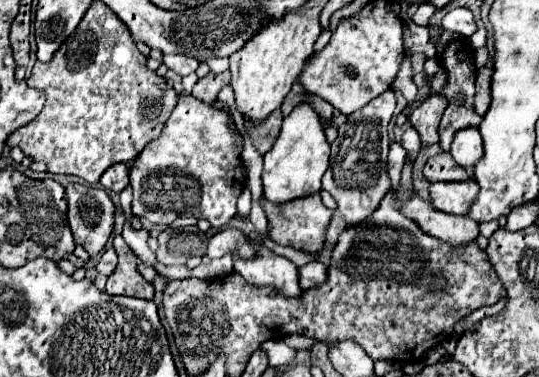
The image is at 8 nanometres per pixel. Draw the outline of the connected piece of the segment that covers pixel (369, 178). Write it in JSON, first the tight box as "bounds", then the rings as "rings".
{"bounds":[323,89,395,227],"rings":[[[389,89],[383,95],[379,95],[377,99],[373,99],[371,103],[367,103],[363,109],[347,115],[347,123],[343,123],[337,129],[339,135],[331,143],[331,161],[329,161],[327,173],[323,175],[323,189],[327,189],[335,197],[337,209],[345,217],[347,227],[351,223],[359,223],[361,219],[365,219],[365,215],[371,215],[377,209],[383,195],[389,191],[389,175],[385,175],[385,159],[387,159],[387,151],[389,151],[387,125],[389,125],[389,119],[393,115],[393,111],[395,111],[395,95]]]}

